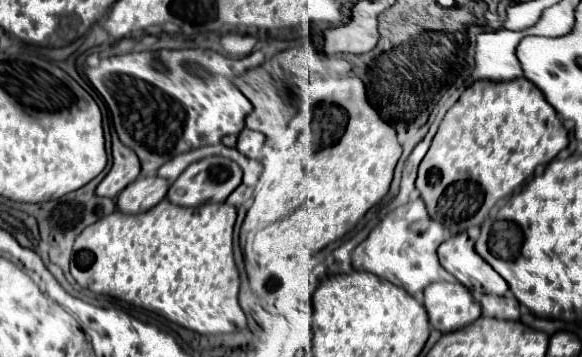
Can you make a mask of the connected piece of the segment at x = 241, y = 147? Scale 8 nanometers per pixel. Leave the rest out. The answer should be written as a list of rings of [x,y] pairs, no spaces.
[[[244,128],[244,130],[238,134],[236,148],[238,148],[238,152],[242,152],[242,154],[248,156],[248,158],[258,158],[262,144],[264,144],[264,134]]]

